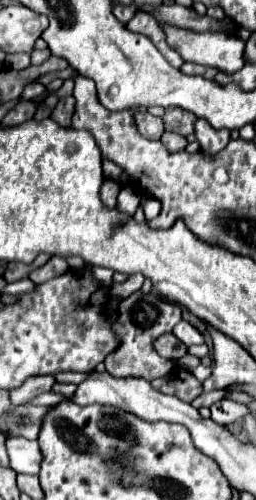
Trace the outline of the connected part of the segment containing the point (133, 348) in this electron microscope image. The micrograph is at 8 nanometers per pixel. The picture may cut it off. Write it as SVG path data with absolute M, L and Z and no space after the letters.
M139 291L139 293L133 293L131 297L123 299L119 303L119 317L113 323L113 331L121 337L123 343L117 351L113 351L105 359L107 373L113 377L141 377L147 381L165 377L165 373L169 373L169 369L173 369L173 363L169 363L167 359L157 355L157 351L153 349L153 341L163 333L171 333L171 329L179 321L181 321L181 307L169 305L169 301L161 299L157 293L145 295L143 291Z

